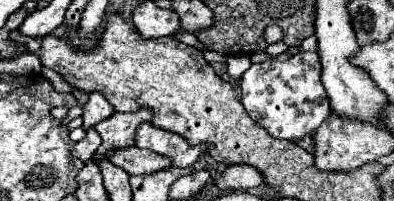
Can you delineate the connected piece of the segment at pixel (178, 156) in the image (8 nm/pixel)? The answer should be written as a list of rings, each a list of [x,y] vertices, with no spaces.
[[[143,123],[137,129],[135,147],[149,149],[153,153],[169,157],[173,167],[193,167],[199,155],[205,153],[205,145],[191,147],[183,137],[161,127],[155,127],[153,123]]]

